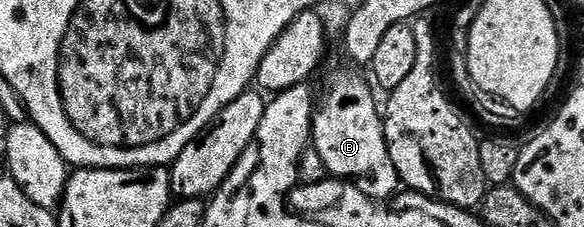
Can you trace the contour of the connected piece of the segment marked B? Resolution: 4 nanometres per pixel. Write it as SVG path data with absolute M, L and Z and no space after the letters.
M337 72L330 78L329 89L322 100L320 97L319 107L313 113L311 148L317 151L330 177L347 180L370 200L382 202L396 197L402 182L397 177L395 162L391 162L391 154L387 150L379 100L377 104L373 97L374 89L366 80L353 72Z

